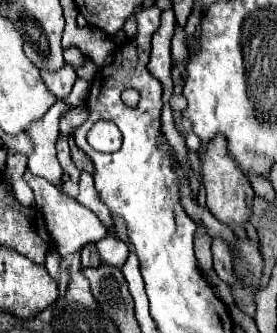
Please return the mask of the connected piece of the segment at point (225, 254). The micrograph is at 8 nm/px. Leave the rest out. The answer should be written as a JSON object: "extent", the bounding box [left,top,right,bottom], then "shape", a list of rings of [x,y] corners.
{"extent":[211,238,239,286],"shape":[[[217,238],[217,242],[213,242],[211,250],[213,250],[213,264],[215,264],[217,276],[219,276],[225,284],[235,286],[239,280],[237,280],[237,276],[235,276],[235,272],[233,272],[233,258],[231,258],[229,248],[225,246],[225,242],[223,242],[221,238]]]}

